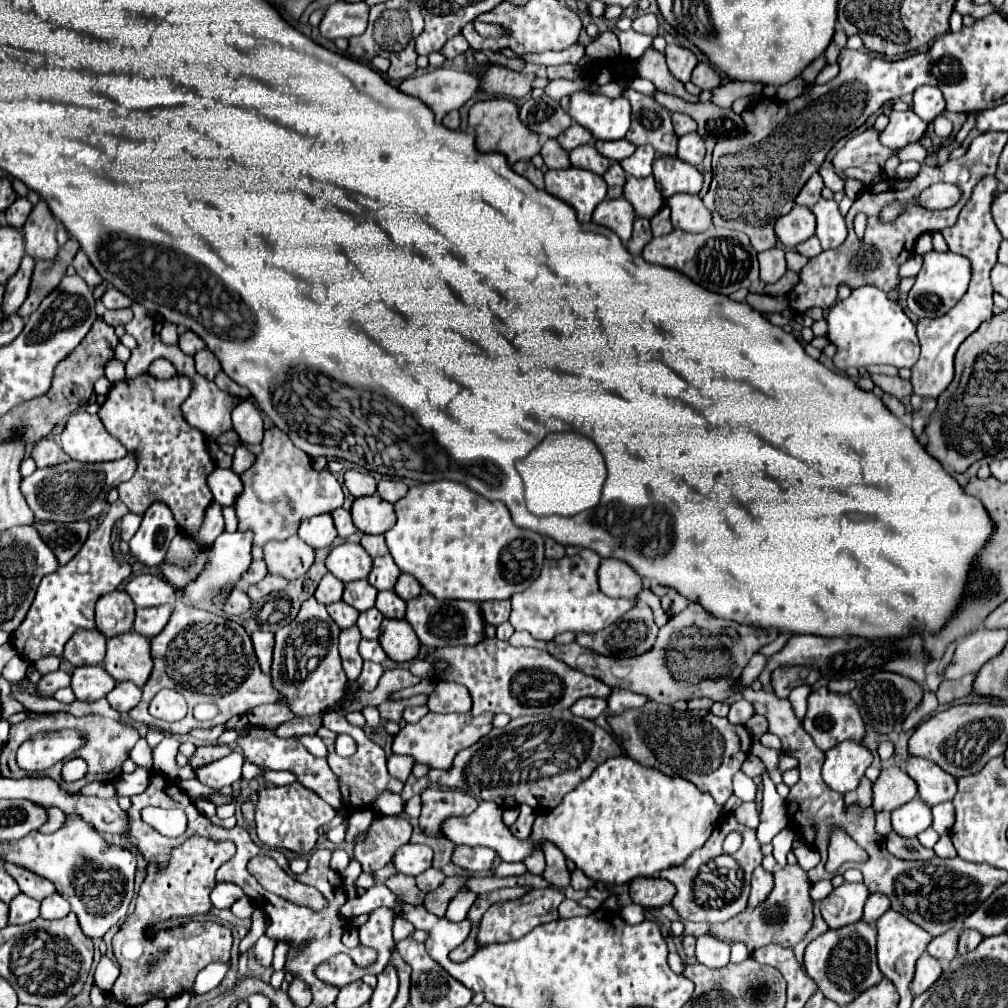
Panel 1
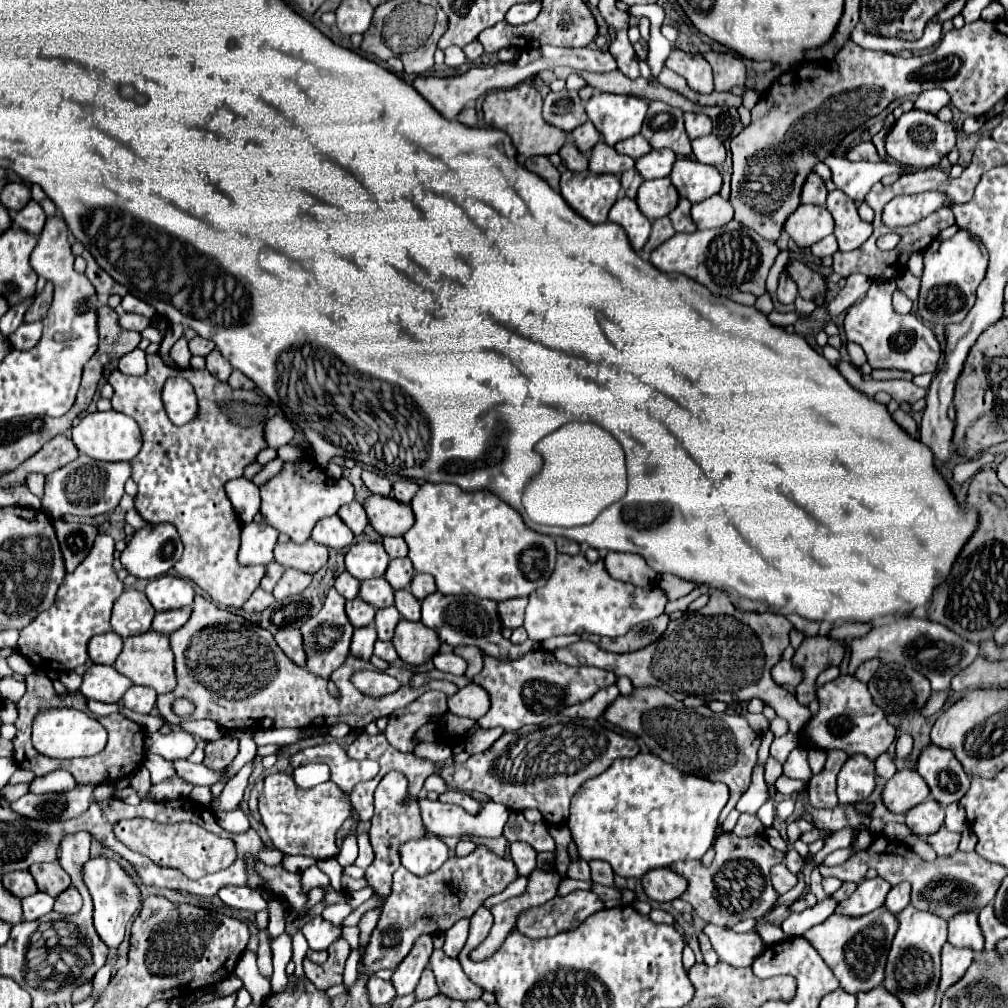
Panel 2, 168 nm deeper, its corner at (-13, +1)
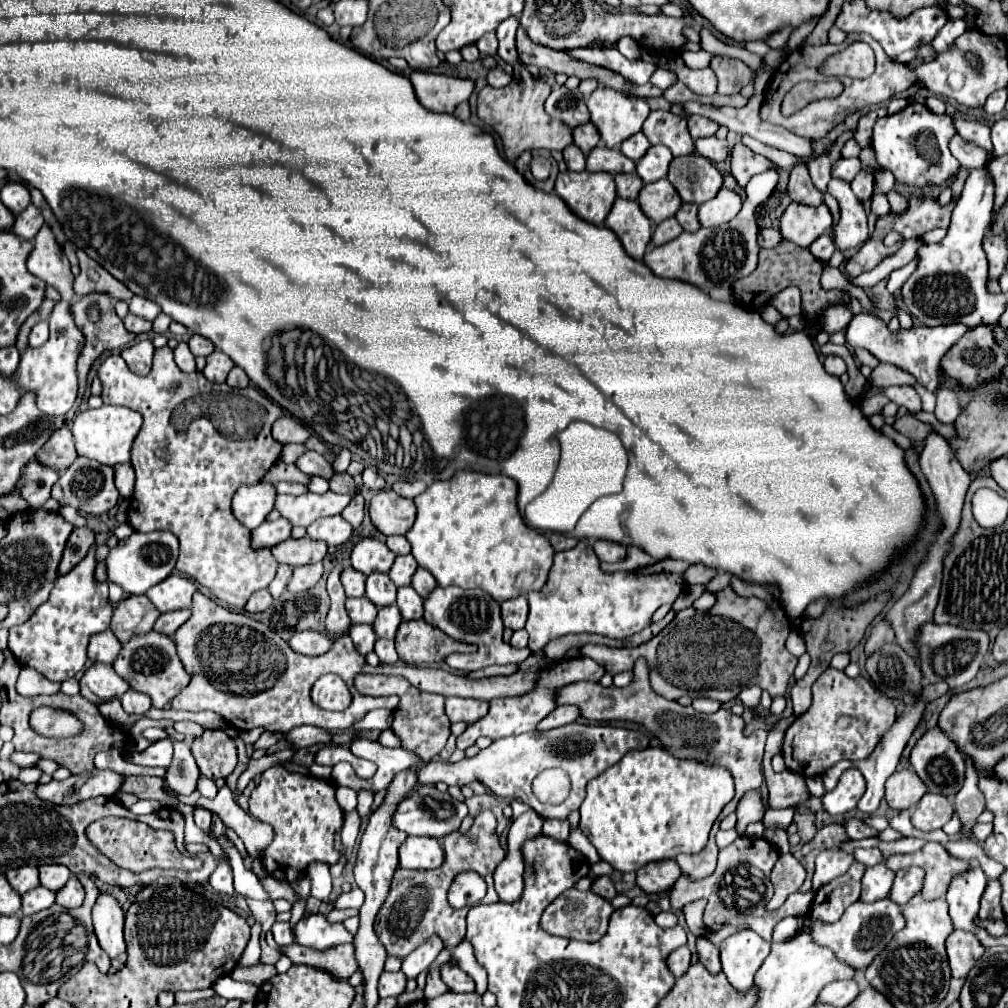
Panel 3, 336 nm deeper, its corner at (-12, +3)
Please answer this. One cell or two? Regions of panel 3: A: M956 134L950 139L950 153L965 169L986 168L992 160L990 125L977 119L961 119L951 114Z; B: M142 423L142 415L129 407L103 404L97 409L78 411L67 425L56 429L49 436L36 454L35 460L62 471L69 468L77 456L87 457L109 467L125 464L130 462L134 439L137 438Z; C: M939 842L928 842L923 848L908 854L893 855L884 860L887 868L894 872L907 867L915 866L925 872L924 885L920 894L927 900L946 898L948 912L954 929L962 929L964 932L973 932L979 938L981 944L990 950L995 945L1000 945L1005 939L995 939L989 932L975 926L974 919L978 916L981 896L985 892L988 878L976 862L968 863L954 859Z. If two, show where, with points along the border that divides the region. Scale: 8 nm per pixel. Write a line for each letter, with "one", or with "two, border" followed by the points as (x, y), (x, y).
A: two, border (956, 134), (987, 148), (991, 152)
B: two, border (68, 423), (73, 439), (78, 455)
C: two, border (969, 863), (962, 873), (959, 873), (950, 881), (944, 895), (945, 897)

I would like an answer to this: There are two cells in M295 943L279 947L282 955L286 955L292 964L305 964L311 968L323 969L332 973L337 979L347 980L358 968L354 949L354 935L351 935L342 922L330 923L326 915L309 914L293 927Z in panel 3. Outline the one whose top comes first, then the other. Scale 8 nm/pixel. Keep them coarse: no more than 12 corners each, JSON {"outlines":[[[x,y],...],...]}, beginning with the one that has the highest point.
{"outlines":[[[321,913],[293,927],[296,943],[317,950],[354,944],[342,922]],[[354,944],[279,947],[292,964],[347,980],[359,969]]]}

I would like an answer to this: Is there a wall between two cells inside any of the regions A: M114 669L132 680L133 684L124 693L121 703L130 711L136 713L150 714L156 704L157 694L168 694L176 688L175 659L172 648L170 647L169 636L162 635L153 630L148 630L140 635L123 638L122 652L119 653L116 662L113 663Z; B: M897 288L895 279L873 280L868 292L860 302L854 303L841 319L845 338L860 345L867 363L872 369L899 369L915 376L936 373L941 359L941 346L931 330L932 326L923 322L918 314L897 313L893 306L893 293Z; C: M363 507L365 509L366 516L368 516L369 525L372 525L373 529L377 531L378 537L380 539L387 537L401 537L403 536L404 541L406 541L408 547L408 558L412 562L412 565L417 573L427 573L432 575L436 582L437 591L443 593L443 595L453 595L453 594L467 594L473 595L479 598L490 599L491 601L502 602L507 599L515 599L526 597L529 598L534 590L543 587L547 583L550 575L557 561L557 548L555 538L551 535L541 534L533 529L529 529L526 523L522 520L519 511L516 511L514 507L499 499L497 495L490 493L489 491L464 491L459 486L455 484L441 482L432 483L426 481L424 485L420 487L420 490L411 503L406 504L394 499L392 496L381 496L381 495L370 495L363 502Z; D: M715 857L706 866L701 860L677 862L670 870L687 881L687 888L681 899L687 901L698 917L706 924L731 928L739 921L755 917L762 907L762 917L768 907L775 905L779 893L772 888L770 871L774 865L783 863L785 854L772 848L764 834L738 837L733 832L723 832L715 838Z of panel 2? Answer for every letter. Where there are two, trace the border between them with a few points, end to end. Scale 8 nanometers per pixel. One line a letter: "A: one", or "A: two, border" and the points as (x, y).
A: two, border (132, 684), (149, 686), (156, 694)
B: one
C: two, border (409, 504), (413, 512), (414, 522), (402, 535)
D: one

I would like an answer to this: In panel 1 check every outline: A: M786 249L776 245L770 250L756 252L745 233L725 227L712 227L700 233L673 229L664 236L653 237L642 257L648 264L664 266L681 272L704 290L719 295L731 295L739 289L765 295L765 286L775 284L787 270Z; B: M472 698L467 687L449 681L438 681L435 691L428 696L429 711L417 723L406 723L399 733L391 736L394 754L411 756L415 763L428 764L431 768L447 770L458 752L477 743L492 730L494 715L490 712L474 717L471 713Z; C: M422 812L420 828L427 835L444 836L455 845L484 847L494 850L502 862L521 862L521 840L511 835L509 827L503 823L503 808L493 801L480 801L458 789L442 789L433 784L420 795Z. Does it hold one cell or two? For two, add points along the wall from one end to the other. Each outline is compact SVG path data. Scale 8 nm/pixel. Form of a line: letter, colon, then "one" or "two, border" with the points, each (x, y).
A: two, border (758, 252), (759, 277), (765, 285)
B: two, border (430, 712), (450, 712), (469, 713)
C: two, border (479, 800), (476, 807), (466, 815), (447, 817), (441, 823), (441, 832), (444, 835)

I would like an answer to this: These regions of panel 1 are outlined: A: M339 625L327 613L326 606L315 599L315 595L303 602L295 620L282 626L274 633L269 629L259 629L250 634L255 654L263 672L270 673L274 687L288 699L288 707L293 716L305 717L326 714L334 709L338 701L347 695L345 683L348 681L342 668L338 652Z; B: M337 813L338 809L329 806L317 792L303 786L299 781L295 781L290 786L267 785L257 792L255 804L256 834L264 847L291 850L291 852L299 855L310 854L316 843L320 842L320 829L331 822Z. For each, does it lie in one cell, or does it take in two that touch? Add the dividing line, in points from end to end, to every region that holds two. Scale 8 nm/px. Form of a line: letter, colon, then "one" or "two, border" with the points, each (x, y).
A: two, border (274, 633), (273, 653), (270, 672)
B: one

